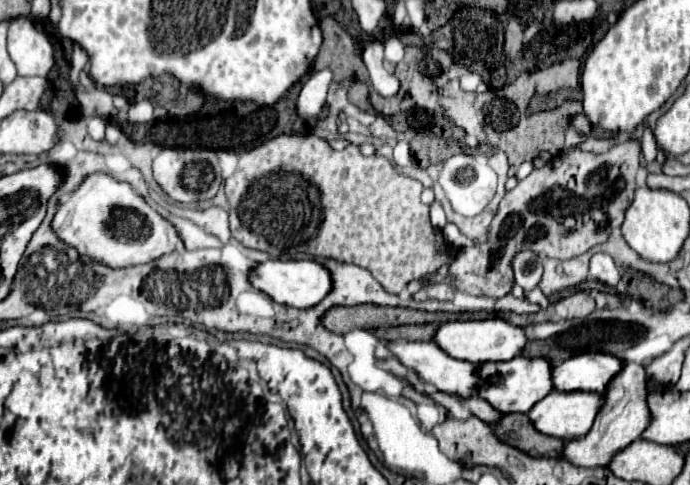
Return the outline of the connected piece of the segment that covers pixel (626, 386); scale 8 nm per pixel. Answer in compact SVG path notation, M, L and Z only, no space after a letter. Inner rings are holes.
M627 362L625 368L613 378L605 392L605 404L599 410L593 428L589 434L569 440L563 456L575 466L609 466L611 458L619 454L619 450L625 450L631 442L639 440L639 434L647 430L647 422L651 422L651 410L647 410L647 394L649 394L649 384L645 384L645 368L641 364Z

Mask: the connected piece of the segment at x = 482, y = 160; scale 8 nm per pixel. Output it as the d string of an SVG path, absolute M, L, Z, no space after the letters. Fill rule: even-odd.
M459 154L445 160L441 176L439 176L439 184L443 186L453 210L473 218L473 216L479 216L487 208L487 204L493 200L495 188L497 188L497 174L489 168L485 156Z

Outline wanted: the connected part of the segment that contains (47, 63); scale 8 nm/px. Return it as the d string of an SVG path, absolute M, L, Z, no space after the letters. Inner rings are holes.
M31 16L11 20L7 50L19 76L45 76L55 62L49 36Z

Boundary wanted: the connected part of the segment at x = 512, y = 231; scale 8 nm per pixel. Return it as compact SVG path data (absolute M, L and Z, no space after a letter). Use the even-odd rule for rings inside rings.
M631 140L613 146L605 154L589 154L589 152L581 152L579 148L571 148L567 156L555 156L545 166L533 170L525 180L519 180L519 184L505 194L497 210L497 216L493 218L491 236L487 242L459 250L457 258L449 268L453 286L467 294L501 298L509 294L513 286L513 270L509 268L509 260L515 252L533 250L549 258L567 260L587 252L595 244L605 242L611 230L621 226L625 208L633 200L633 192L637 186L635 182L637 170L639 170L639 144Z

